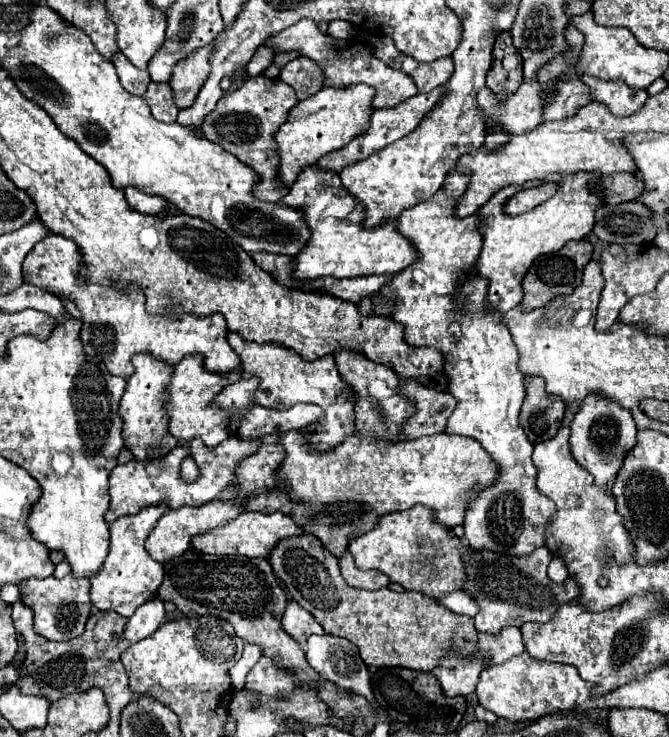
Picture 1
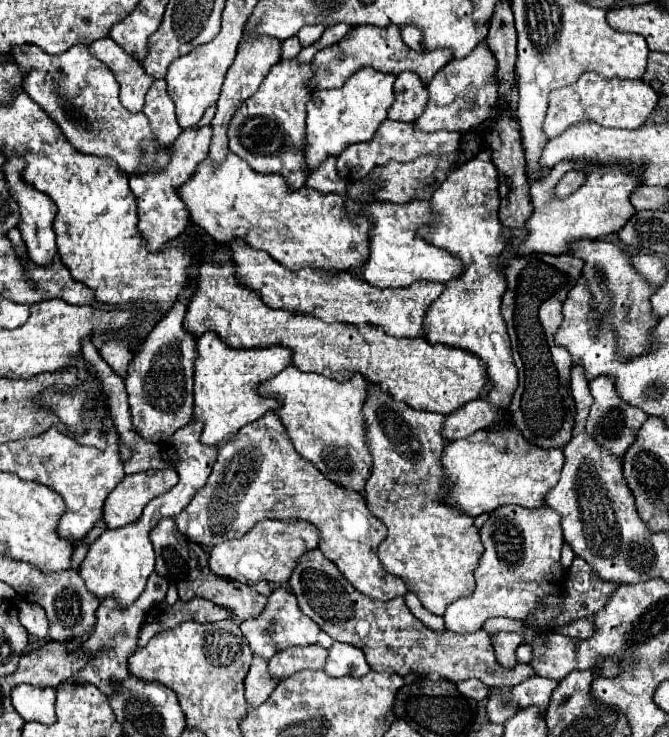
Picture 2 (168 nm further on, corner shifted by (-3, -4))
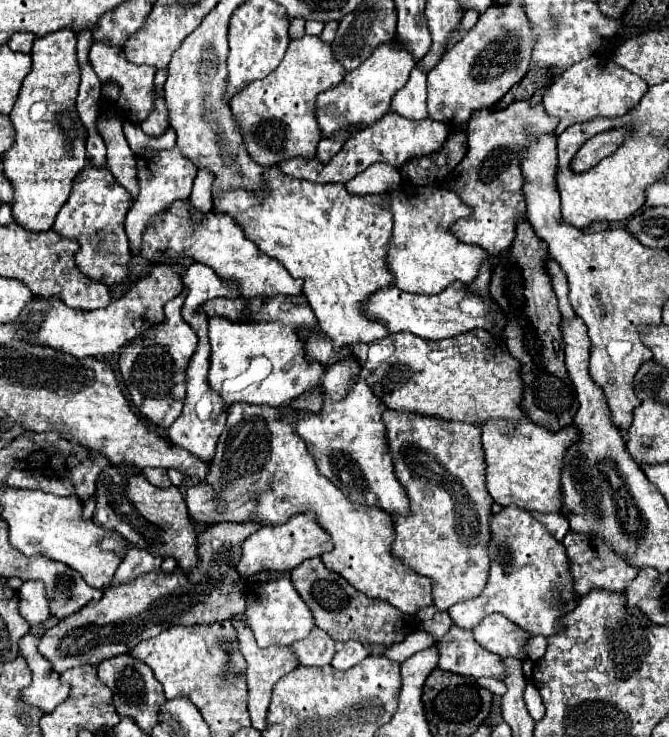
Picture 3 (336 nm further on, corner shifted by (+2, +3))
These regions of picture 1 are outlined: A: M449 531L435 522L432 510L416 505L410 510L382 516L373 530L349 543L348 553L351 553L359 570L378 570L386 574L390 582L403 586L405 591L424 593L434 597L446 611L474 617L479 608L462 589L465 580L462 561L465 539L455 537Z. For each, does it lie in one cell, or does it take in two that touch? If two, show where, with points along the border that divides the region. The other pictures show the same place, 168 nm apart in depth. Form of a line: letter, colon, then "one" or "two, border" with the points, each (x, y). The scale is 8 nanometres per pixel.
A: two, border (461, 589), (444, 592), (434, 597)

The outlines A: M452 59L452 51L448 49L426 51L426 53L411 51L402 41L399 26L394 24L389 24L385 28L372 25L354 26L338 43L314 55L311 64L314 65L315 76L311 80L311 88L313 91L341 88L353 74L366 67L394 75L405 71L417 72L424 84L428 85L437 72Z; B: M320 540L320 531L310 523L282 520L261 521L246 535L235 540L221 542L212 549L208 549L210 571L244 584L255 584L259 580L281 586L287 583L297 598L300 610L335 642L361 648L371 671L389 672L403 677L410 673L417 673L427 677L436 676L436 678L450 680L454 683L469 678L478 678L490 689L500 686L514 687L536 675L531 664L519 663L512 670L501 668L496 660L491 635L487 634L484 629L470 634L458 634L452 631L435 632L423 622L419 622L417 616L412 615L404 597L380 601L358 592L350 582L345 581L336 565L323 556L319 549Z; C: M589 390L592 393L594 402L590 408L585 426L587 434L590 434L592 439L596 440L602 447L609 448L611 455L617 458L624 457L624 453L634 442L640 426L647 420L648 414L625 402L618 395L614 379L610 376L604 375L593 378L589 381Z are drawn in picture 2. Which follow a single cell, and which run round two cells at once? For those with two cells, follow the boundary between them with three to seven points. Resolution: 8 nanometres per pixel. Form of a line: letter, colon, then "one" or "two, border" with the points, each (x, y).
A: one
B: two, border (318, 548), (315, 547), (307, 551), (301, 557), (293, 568), (287, 582)
C: one

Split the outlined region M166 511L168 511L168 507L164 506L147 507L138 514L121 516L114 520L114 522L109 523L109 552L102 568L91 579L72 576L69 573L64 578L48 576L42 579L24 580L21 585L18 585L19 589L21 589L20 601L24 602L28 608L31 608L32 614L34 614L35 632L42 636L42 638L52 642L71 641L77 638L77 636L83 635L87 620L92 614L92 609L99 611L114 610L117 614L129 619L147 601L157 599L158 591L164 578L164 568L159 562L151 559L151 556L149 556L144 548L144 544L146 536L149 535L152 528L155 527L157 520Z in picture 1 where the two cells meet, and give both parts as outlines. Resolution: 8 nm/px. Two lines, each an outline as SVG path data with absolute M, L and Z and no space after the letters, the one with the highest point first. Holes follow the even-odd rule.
M164 506L147 507L138 514L121 516L109 523L110 543L107 558L97 575L90 579L94 609L114 610L129 619L147 601L158 598L158 591L164 578L164 568L159 562L151 559L144 544L146 536L166 511L168 507Z
M70 573L64 578L35 578L24 580L21 585L20 601L31 608L34 614L34 630L42 638L52 642L71 641L82 636L87 620L94 609L91 601L91 584L87 577L76 577Z

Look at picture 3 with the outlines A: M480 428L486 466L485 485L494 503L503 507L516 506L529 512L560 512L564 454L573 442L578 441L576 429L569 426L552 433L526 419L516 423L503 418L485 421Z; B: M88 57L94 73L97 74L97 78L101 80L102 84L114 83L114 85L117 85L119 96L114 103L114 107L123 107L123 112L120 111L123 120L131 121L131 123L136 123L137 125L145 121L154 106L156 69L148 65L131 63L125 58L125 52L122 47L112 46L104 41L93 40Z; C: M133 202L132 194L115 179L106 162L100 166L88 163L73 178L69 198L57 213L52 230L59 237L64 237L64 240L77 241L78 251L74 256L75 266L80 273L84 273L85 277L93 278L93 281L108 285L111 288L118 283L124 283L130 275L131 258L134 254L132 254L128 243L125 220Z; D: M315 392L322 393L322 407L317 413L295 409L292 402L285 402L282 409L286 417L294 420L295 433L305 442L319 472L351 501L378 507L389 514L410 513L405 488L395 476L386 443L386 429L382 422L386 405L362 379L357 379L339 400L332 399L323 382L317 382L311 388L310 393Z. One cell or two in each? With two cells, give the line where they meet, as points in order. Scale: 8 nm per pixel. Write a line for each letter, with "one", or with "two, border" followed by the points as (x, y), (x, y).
A: one
B: one
C: one
D: one

